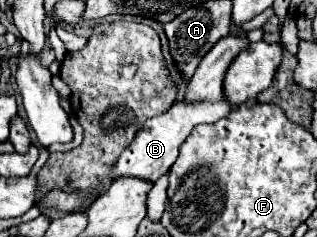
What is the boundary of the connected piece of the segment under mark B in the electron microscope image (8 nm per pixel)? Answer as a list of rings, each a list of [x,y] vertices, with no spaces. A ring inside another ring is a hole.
[[[187,98],[177,100],[165,114],[145,122],[145,126],[141,128],[141,134],[137,134],[137,138],[131,142],[131,146],[127,150],[123,150],[121,158],[117,160],[117,164],[113,168],[113,176],[115,178],[117,176],[137,176],[137,178],[145,178],[145,180],[155,182],[175,164],[179,146],[193,132],[195,126],[213,124],[219,118],[223,118],[225,114],[229,114],[231,110],[233,110],[233,104],[227,98],[223,98],[219,102],[207,102],[207,100],[189,102]]]

